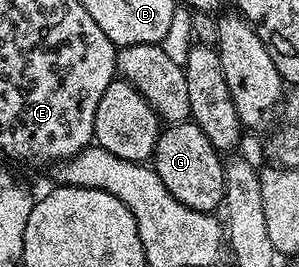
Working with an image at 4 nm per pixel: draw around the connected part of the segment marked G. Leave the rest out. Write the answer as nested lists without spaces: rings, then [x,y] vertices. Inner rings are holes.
[[[194,121],[164,126],[155,146],[153,166],[157,177],[189,209],[215,213],[224,202],[224,160]]]

